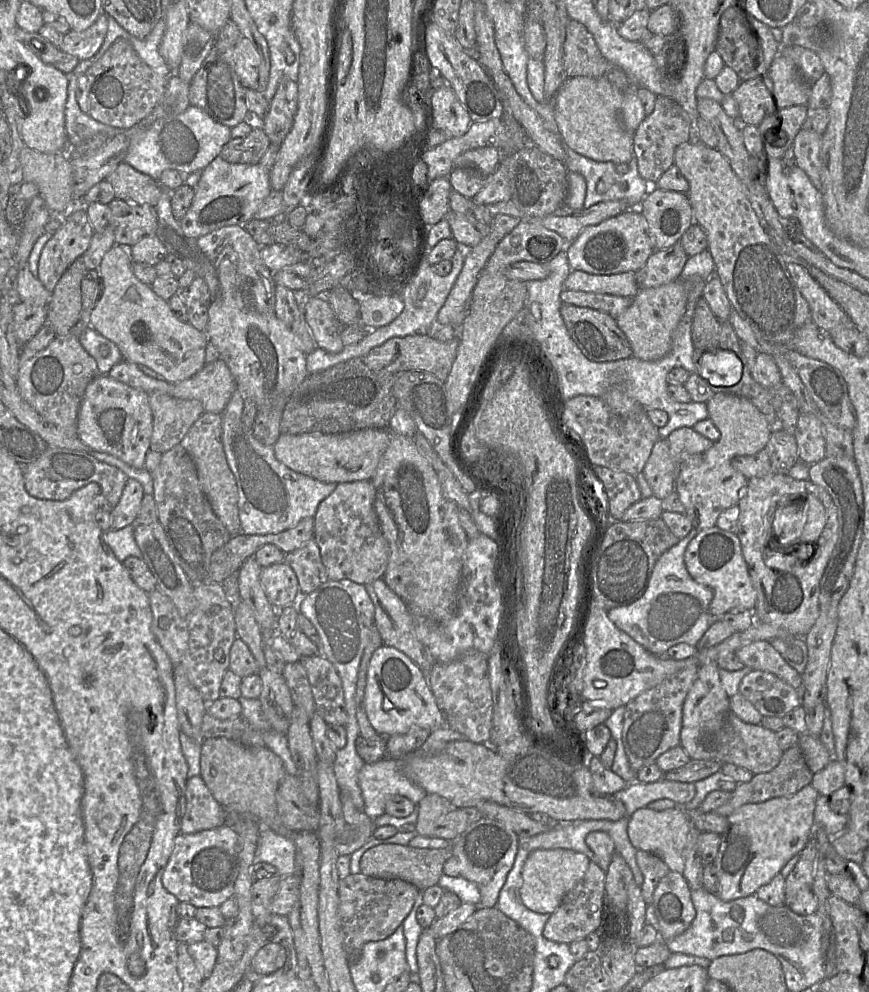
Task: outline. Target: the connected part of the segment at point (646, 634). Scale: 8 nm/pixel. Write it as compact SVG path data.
M694 528L687 537L681 539L678 544L670 548L658 559L647 587L639 599L629 605L615 607L607 611L607 617L619 630L626 633L654 655L665 656L671 647L681 643L697 647L716 619L710 611L710 605L714 597L713 591L709 587L697 583L691 577L685 565L685 551L698 532L699 530Z

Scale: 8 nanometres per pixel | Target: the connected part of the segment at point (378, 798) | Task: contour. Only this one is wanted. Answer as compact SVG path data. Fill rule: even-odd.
M383 758L374 764L364 764L358 782L364 800L364 813L373 821L385 814L385 804L393 795L408 798L417 806L426 792L412 782L404 772L405 758Z

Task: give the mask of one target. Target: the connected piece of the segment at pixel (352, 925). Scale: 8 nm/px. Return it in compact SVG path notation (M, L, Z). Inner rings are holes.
M362 872L349 874L339 880L339 917L343 947L349 965L359 959L362 947L370 941L381 941L392 935L402 925L421 892L413 884L401 879L381 879Z

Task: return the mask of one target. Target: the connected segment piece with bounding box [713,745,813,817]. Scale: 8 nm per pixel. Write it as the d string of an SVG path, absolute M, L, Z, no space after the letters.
M798 745L785 750L779 764L771 771L755 774L751 781L738 783L731 798L713 812L716 815L728 817L736 809L746 804L762 803L773 798L790 797L800 791L803 787L810 785L813 773L807 766L802 751Z

